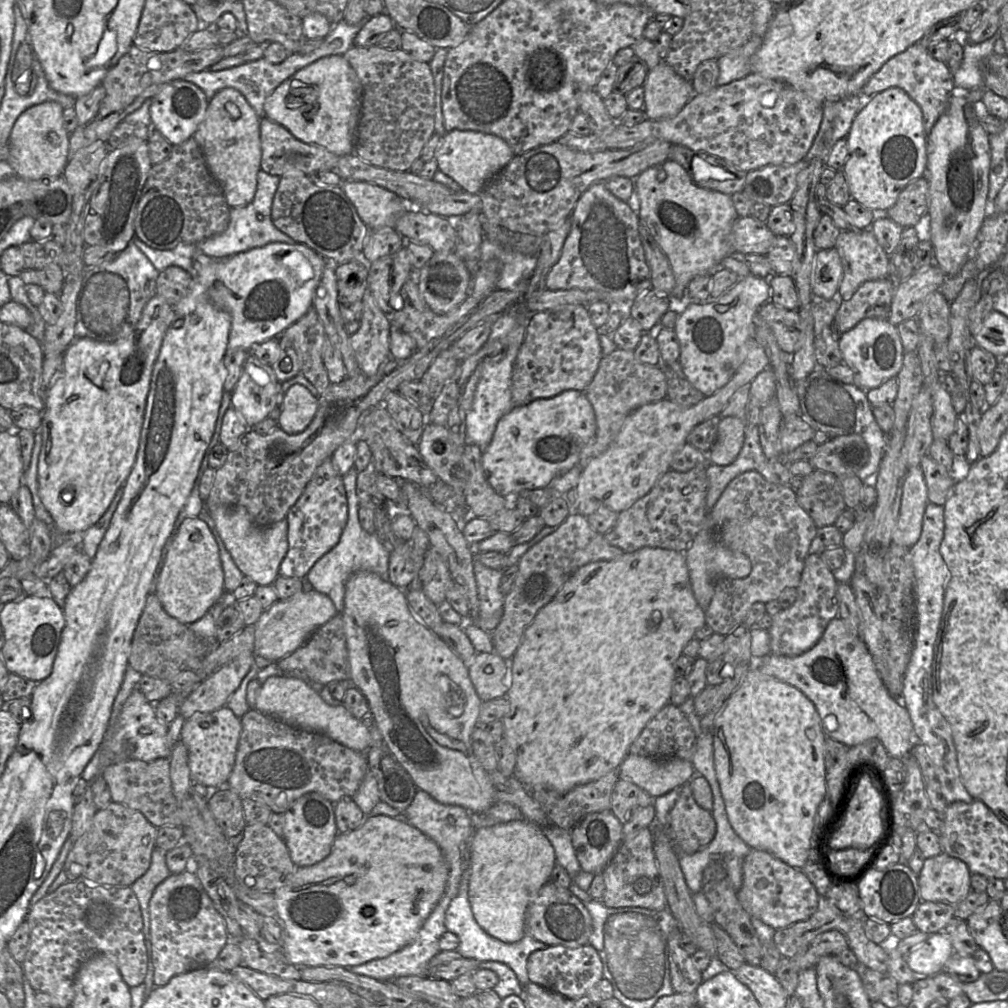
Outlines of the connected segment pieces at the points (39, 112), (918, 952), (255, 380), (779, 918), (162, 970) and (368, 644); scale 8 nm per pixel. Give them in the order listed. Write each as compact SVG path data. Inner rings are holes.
M54 101L27 109L16 120L9 138L7 162L15 175L28 180L62 176L69 161L69 134L64 128L63 107Z
M942 931L931 934L905 955L905 961L917 977L934 976L954 953L948 936Z
M247 355L242 374L231 393L231 406L249 428L269 417L276 395L281 391L280 384L271 365Z
M751 849L745 857L742 886L736 895L751 918L761 920L775 930L808 920L817 910L819 899L815 887L801 869L790 867L759 849Z
M193 869L185 870L180 874L171 874L155 888L149 902L149 917L155 987L166 985L174 976L212 966L229 941L225 920L214 907Z
M359 571L349 577L345 584L344 608L341 615L343 617L348 652L350 680L364 695L374 723L384 740L385 748L388 749L397 762L410 775L417 789L425 791L437 802L445 805L461 806L471 814L487 811L496 802L497 789L491 782L488 772L475 758L470 743L471 734L474 728L480 725L478 717L482 701L478 697L470 680L468 668L462 660L450 650L439 635L432 632L415 616L407 602L405 590L396 587L390 581L383 580L379 575L373 572Z

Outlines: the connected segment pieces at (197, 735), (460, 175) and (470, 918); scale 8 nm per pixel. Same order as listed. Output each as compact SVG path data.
M226 706L210 713L197 713L187 719L181 729L179 741L188 750L188 767L191 780L206 788L227 786L234 768L241 734L240 718Z
M454 129L442 136L436 160L438 169L456 181L462 190L480 193L487 182L502 170L513 158L510 146L499 136L471 130Z
M470 866L463 872L457 895L450 902L445 915L445 927L449 932L459 938L459 946L456 951L464 958L472 958L478 962L497 961L509 966L517 976L523 988L530 982L527 972L528 957L537 950L548 947L545 943L534 939L529 935L515 943L505 943L487 934L476 922L468 898L468 885Z

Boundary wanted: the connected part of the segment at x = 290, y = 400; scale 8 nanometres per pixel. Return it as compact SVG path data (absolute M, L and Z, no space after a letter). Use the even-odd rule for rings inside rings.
M295 384L284 393L283 410L277 425L289 434L304 431L313 420L318 409L318 397L313 396L304 386Z

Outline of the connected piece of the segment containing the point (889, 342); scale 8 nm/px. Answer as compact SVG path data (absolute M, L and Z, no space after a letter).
M875 318L863 319L852 329L842 333L839 349L843 362L854 373L855 384L864 390L876 388L892 377L896 378L905 353L897 326L888 320Z

